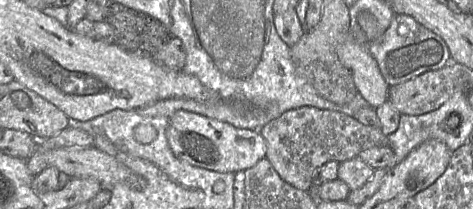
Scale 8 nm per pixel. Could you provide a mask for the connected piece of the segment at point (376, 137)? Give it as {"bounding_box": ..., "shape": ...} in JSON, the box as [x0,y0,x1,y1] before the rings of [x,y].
{"bounding_box":[258,107,389,191],"shape":[[[299,107],[288,110],[278,118],[265,124],[258,131],[263,136],[267,146],[265,157],[269,160],[275,171],[282,180],[302,191],[309,191],[313,184],[315,171],[325,163],[329,161],[341,163],[358,157],[364,150],[373,147],[389,146],[388,137],[382,133],[381,129],[364,125],[342,112],[315,107]]]}

